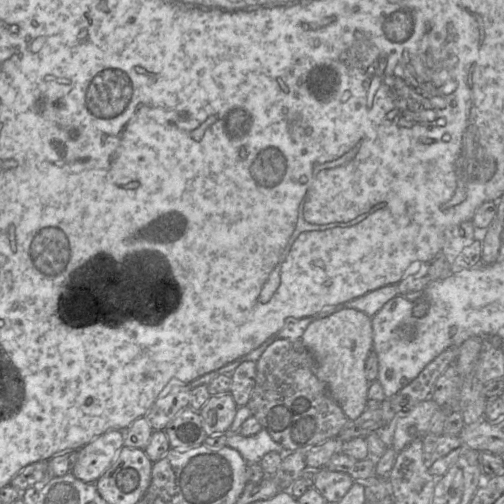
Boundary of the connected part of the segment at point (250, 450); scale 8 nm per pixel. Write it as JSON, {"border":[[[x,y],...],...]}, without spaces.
{"border":[[[264,428],[253,436],[227,431],[226,446],[236,449],[248,464],[260,464],[263,457],[271,451],[285,454],[284,447],[276,442]]]}

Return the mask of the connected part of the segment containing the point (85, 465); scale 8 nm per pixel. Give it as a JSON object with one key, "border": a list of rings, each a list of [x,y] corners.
{"border":[[[120,430],[105,432],[78,450],[72,474],[86,483],[95,483],[112,464],[123,446]]]}

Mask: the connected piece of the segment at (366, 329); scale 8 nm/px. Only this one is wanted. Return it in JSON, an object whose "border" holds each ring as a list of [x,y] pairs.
{"border":[[[354,308],[321,312],[323,315],[307,326],[301,341],[316,360],[316,376],[327,385],[347,418],[353,421],[367,409],[368,388],[371,382],[367,379],[365,366],[373,349],[372,318]]]}

